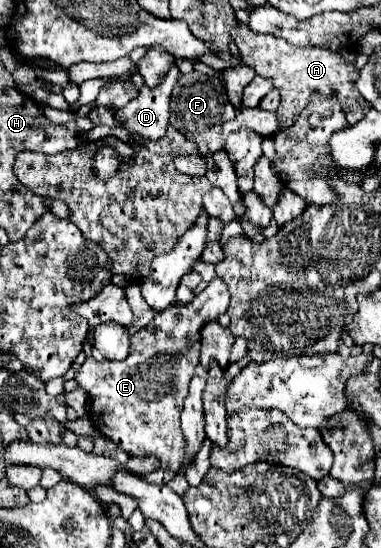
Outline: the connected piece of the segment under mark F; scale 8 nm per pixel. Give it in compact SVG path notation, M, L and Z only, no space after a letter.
M190 72L190 74L180 74L176 80L176 86L170 96L170 124L180 130L188 140L196 142L198 152L212 154L220 148L224 148L224 138L220 134L224 120L232 120L236 116L236 108L228 102L228 96L224 94L224 82L220 74L200 74L200 72Z

